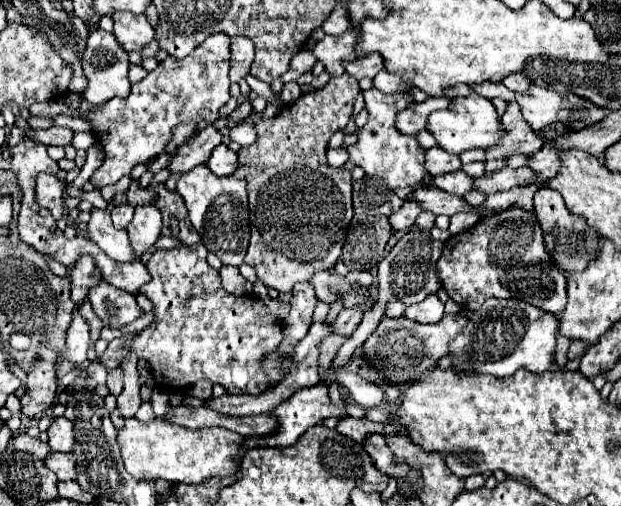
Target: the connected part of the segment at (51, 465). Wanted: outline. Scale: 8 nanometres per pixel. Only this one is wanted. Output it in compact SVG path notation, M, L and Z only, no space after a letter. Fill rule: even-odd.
M51 453L43 463L47 469L51 469L59 477L59 481L75 479L75 457L73 457L73 453Z

